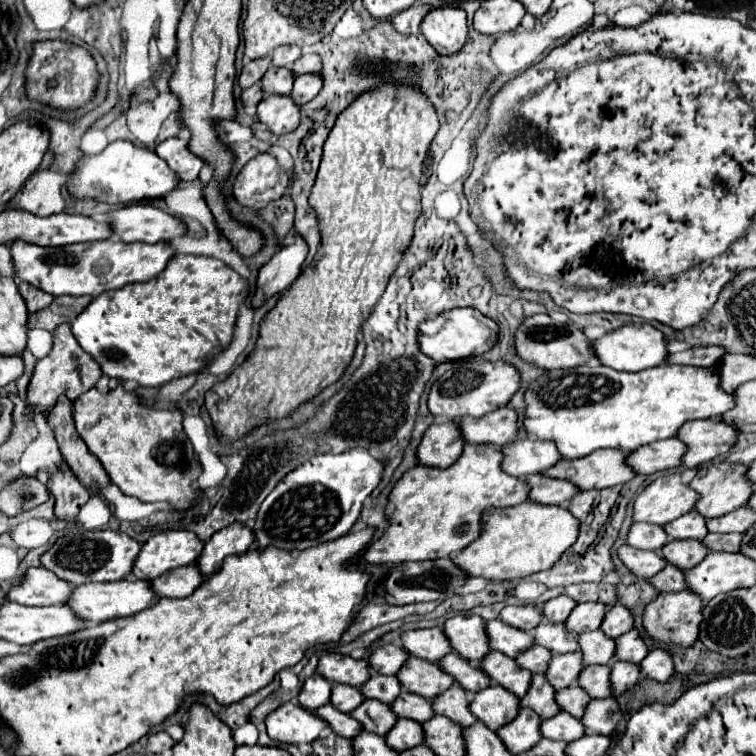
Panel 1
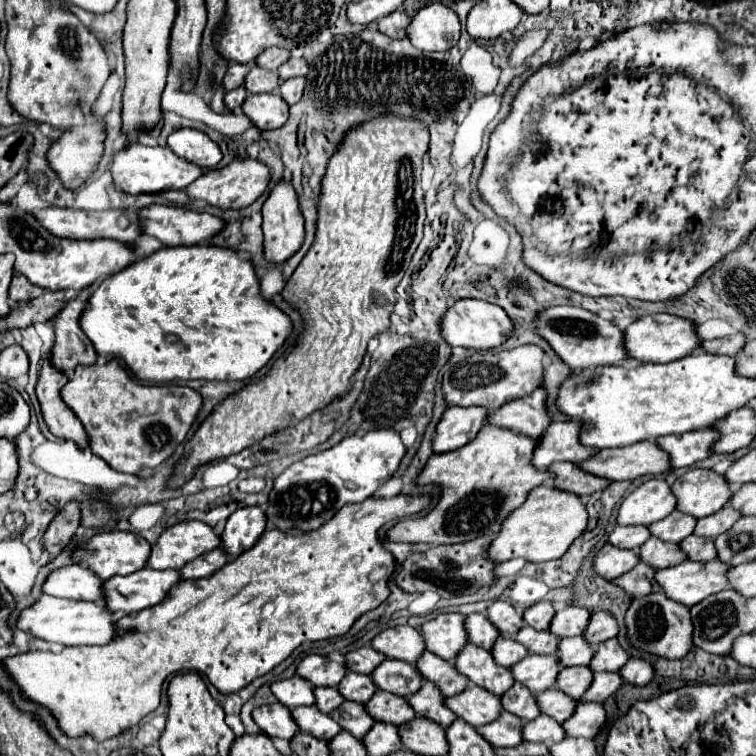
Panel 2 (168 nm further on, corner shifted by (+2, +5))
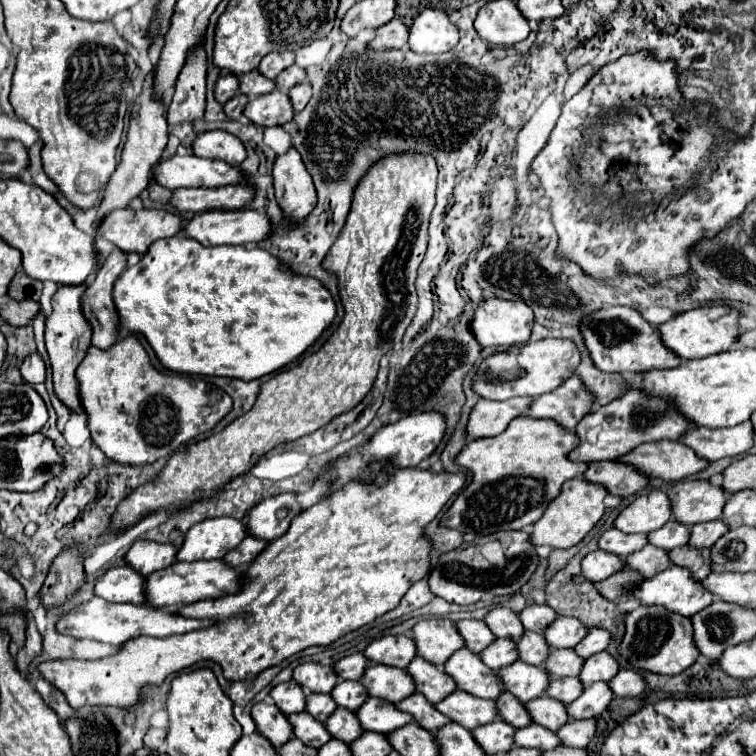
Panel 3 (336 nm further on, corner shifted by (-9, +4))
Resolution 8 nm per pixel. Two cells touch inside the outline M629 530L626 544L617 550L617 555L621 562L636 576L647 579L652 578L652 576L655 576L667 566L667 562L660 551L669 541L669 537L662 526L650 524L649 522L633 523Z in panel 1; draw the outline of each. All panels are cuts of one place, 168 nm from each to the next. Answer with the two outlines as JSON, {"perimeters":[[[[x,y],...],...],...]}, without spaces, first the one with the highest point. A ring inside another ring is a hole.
{"perimeters":[[[[636,522],[630,527],[626,544],[640,550],[662,551],[663,546],[669,541],[664,528],[649,522]]],[[[624,544],[617,550],[619,559],[625,566],[641,578],[652,578],[667,566],[661,552],[653,550],[640,550]]]]}

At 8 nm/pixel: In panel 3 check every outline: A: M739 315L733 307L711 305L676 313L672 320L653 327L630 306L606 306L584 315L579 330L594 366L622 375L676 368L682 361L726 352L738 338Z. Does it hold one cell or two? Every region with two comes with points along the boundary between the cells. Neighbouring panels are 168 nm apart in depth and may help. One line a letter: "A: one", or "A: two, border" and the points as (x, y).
A: two, border (656, 327), (660, 341), (682, 360)

